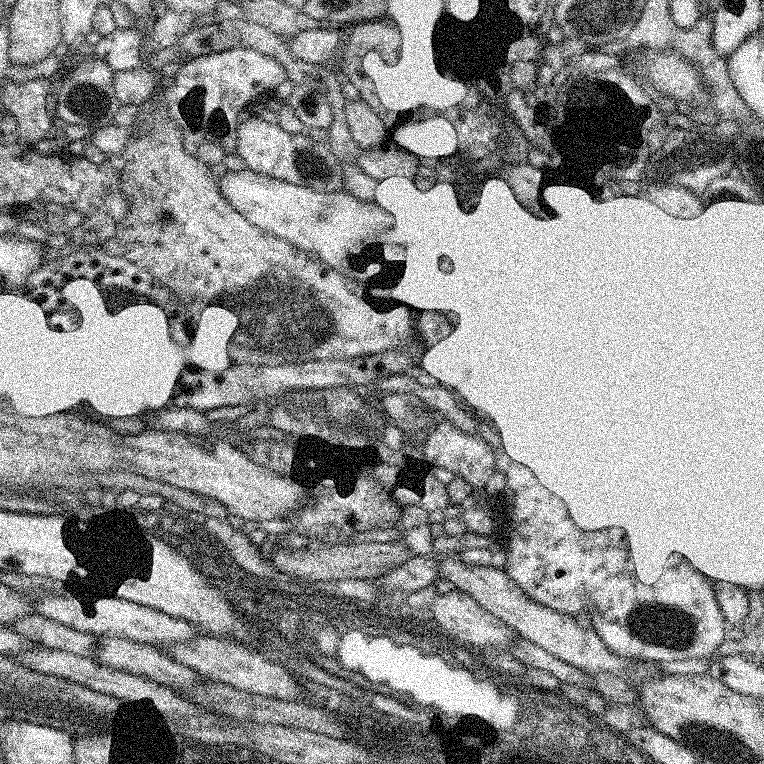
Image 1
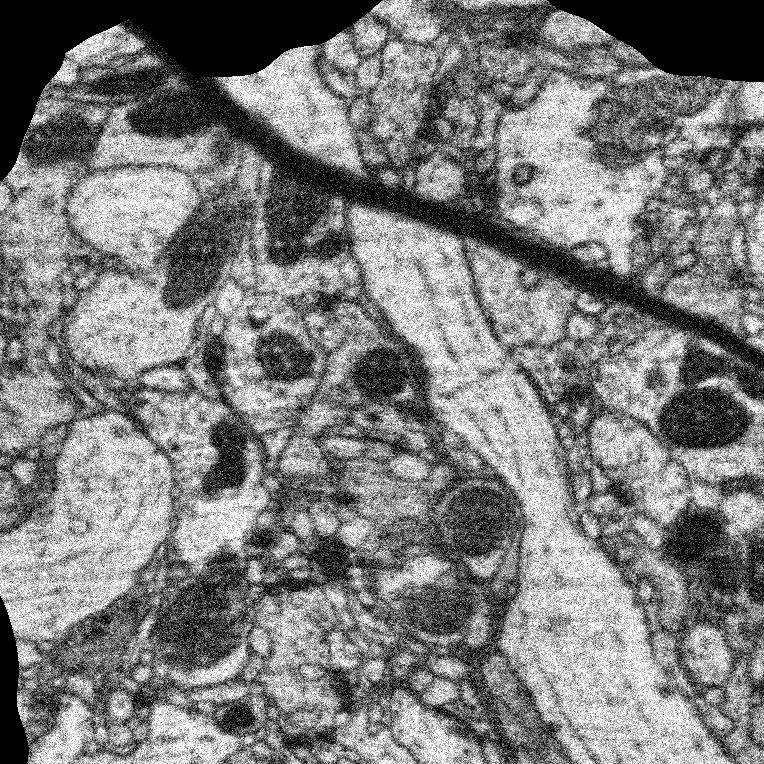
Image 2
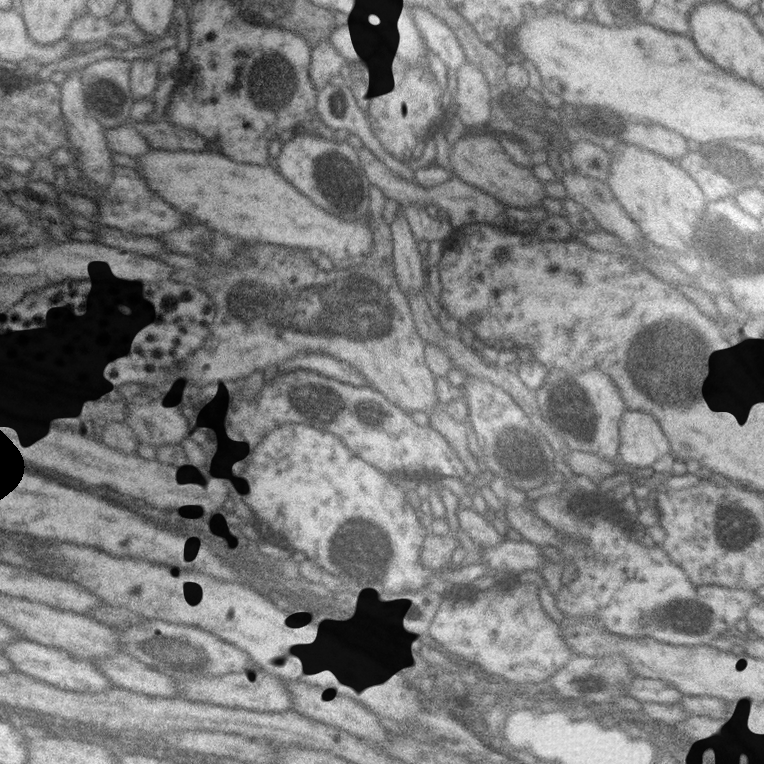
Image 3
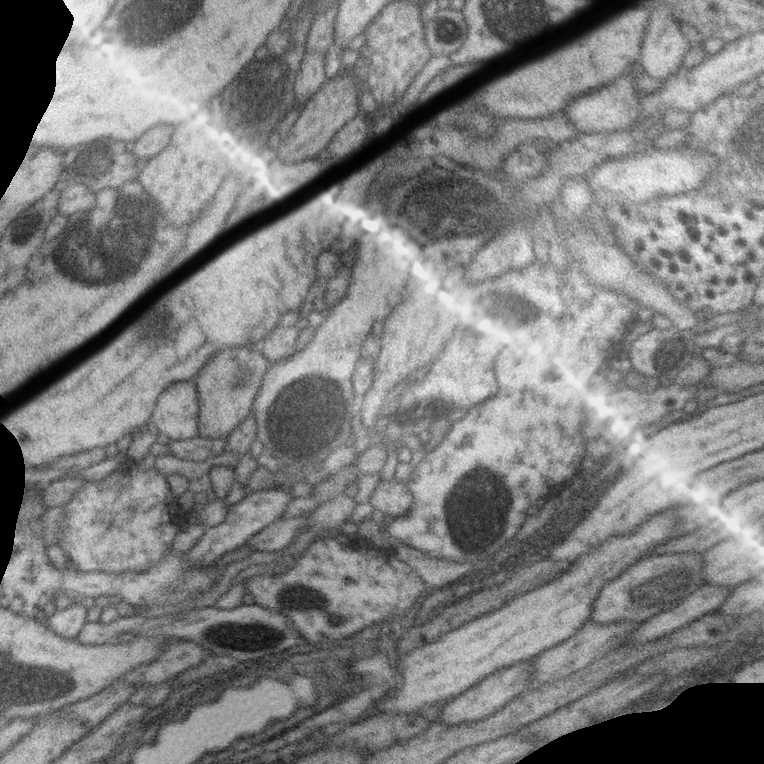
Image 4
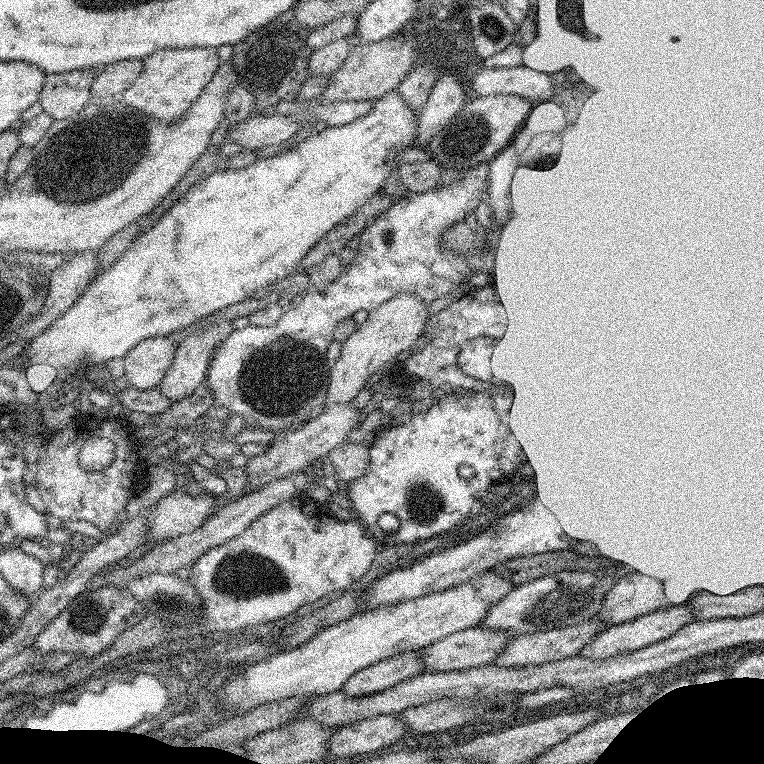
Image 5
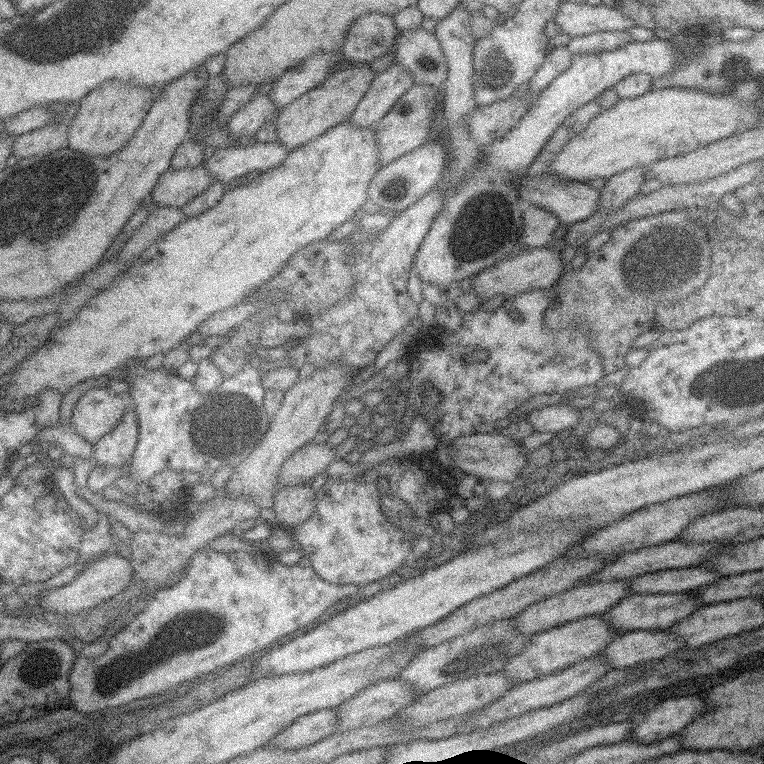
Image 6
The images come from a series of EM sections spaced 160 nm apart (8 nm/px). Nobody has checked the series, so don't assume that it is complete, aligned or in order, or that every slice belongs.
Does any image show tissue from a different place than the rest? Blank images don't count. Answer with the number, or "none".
2

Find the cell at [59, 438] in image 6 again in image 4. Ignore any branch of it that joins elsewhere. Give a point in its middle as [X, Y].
[198, 450]

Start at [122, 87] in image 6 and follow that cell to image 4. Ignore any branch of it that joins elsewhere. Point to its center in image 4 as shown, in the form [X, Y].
[181, 181]

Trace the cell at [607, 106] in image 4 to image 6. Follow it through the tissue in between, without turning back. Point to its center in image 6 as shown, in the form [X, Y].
[538, 225]

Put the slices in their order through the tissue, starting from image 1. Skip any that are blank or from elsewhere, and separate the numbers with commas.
1, 3, 4, 5, 6

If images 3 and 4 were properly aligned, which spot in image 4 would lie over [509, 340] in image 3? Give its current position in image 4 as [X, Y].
[296, 292]

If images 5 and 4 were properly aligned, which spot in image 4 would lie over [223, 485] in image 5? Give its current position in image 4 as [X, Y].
[263, 530]

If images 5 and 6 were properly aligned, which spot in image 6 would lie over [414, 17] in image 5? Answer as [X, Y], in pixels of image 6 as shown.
[348, 59]

